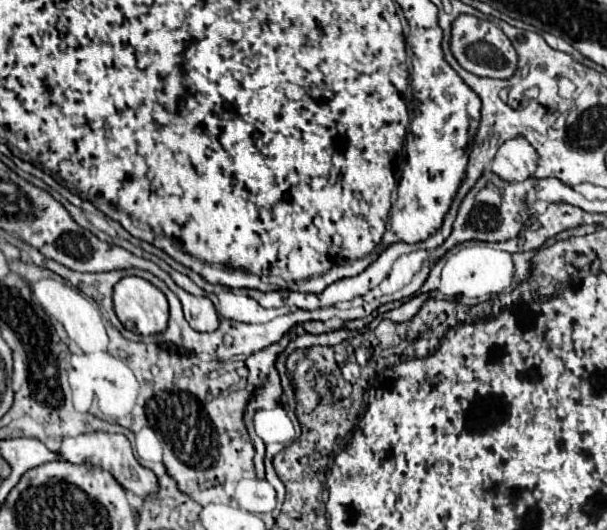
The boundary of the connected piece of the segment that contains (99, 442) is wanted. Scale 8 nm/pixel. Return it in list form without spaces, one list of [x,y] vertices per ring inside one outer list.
[[[92,432],[92,434],[82,434],[78,438],[64,438],[60,448],[58,448],[58,454],[60,454],[60,460],[64,460],[64,462],[72,462],[72,464],[88,462],[92,466],[100,466],[102,470],[110,472],[116,480],[120,480],[120,484],[124,488],[132,490],[138,498],[144,498],[150,492],[158,490],[156,476],[136,462],[136,458],[132,454],[132,446],[130,446],[130,442],[128,442],[128,438],[124,434]]]

